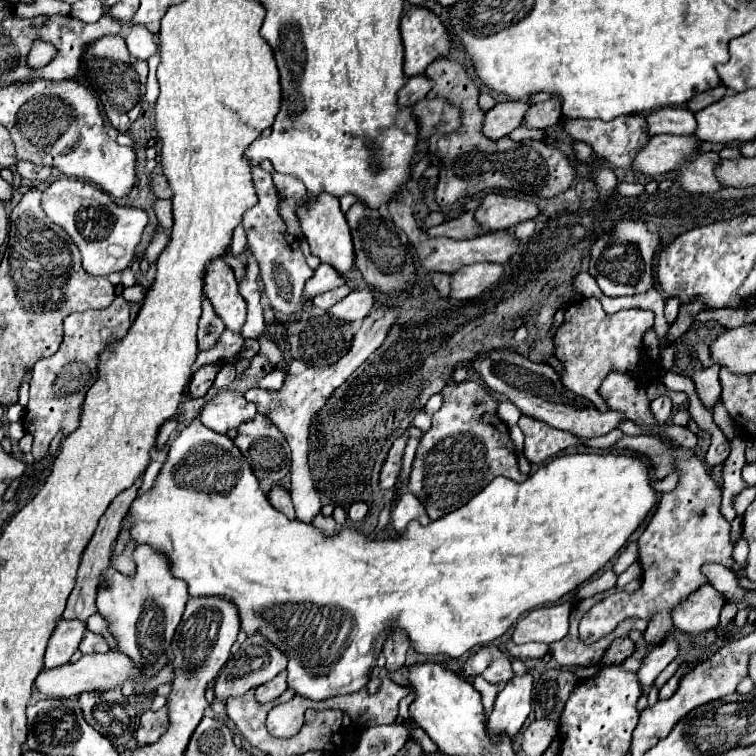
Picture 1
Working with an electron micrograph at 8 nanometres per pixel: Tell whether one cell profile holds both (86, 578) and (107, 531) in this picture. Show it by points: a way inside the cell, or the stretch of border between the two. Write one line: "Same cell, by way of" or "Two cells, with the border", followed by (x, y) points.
Same cell, by way of (92, 575)

